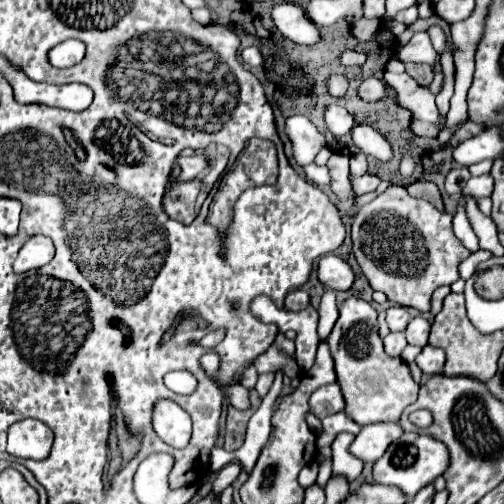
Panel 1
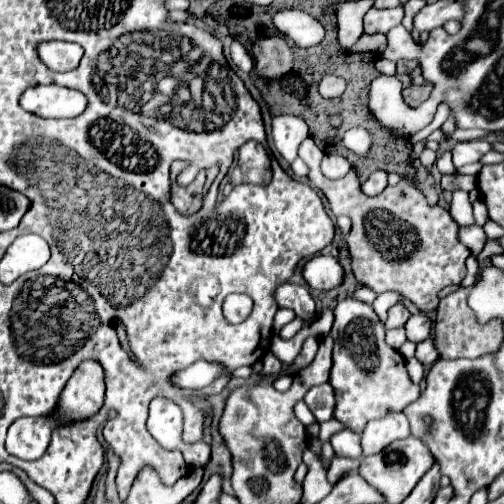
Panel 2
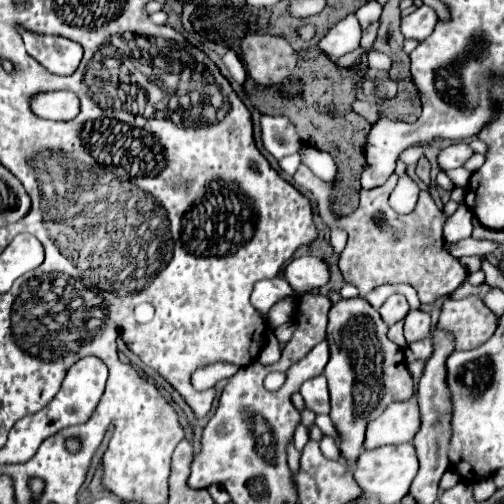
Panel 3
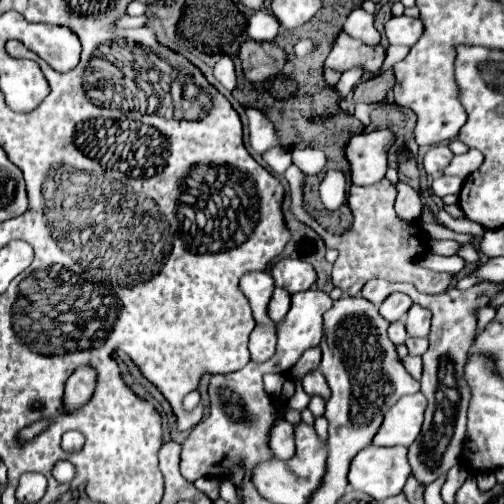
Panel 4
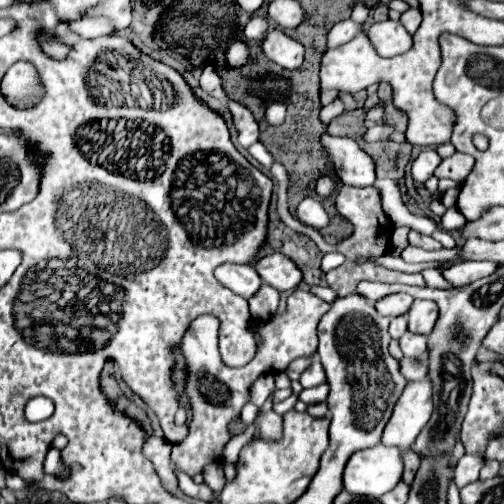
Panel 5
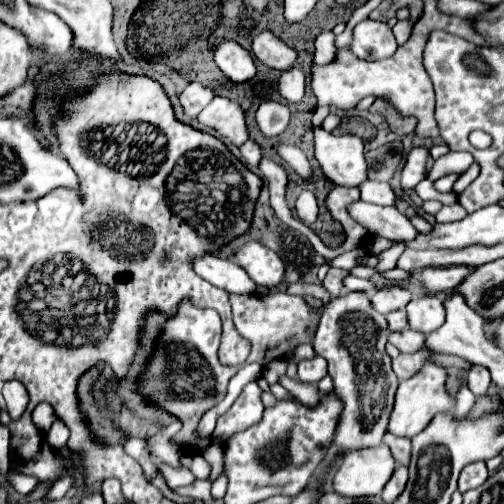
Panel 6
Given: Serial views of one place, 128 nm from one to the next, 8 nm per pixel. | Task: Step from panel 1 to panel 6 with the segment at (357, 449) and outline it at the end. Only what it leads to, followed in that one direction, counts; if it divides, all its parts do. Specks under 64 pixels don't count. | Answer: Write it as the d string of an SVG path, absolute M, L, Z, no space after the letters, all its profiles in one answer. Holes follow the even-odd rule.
M426 360L424 366L408 380L402 380L396 392L396 400L394 400L394 410L390 416L390 424L388 430L394 436L404 436L404 438L412 438L418 432L424 430L424 424L428 424L428 420L432 420L432 416L436 416L436 412L448 412L456 406L456 398L452 394L448 394L446 390L446 380L448 380L448 372L442 366L436 366L432 360Z

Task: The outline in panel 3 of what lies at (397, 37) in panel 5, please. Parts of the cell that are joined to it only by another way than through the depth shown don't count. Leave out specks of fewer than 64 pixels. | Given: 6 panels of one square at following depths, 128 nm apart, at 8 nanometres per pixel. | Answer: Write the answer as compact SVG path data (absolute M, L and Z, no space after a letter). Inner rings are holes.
M420 6L416 12L412 12L410 16L402 18L400 22L400 32L406 40L426 40L426 36L434 30L436 24L436 12L430 6Z

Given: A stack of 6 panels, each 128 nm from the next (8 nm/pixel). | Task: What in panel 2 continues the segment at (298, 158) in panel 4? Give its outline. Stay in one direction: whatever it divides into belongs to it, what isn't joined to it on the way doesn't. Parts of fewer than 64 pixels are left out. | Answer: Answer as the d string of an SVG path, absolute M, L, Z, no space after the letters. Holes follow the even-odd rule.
M326 154L326 156L322 158L320 168L322 168L322 174L324 174L326 178L334 178L334 180L336 180L336 178L344 178L344 176L348 174L350 164L348 164L348 160L342 158L342 156Z

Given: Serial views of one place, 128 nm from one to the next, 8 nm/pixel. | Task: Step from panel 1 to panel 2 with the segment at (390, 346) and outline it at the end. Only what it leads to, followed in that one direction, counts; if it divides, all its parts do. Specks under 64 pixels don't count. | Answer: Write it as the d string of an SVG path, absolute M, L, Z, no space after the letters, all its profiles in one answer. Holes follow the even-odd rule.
M394 328L394 330L388 330L386 332L386 342L392 346L392 348L400 348L404 342L406 342L406 334L404 334L404 328Z

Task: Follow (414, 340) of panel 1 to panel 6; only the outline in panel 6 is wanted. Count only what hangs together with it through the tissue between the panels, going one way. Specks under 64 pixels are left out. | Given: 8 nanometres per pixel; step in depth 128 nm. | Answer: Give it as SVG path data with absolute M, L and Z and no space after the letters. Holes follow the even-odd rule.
M414 298L406 306L408 322L414 330L430 334L444 324L444 304L440 298Z

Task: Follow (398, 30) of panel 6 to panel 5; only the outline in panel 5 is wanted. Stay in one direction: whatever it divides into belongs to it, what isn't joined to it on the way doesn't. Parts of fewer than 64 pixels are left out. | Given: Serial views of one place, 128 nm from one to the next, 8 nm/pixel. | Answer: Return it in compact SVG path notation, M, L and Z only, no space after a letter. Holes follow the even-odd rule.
M409 8L400 16L400 24L402 24L410 34L416 32L416 28L420 26L420 20L422 20L422 14L420 14L418 8Z

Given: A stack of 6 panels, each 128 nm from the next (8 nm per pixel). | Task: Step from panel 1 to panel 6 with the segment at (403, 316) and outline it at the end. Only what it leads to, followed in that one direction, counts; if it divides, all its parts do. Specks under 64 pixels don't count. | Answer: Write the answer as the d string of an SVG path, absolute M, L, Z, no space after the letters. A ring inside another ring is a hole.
M390 284L386 288L380 288L374 296L372 296L372 304L380 314L390 314L392 310L400 310L404 308L408 302L412 300L412 294L408 288L400 286L400 284Z

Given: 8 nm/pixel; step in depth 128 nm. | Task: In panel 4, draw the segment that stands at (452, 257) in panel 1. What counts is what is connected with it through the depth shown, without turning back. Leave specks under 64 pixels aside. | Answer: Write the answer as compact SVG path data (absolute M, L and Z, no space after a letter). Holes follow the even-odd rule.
M292 164L284 172L284 178L288 180L288 186L290 186L290 200L292 200L290 212L294 214L294 218L300 220L302 224L310 226L312 230L316 230L328 248L340 252L340 260L334 262L332 280L334 280L334 286L338 286L344 294L358 296L362 286L372 278L382 278L388 282L410 282L424 294L440 294L450 286L452 274L438 274L438 272L420 268L416 264L416 260L420 260L422 252L426 252L426 236L416 224L406 224L404 220L400 220L396 216L394 188L388 180L380 180L372 186L351 186L348 199L349 208L354 218L352 228L346 234L336 236L336 234L326 232L312 216L308 216L302 210L300 186L302 186L304 174L300 172L300 168Z

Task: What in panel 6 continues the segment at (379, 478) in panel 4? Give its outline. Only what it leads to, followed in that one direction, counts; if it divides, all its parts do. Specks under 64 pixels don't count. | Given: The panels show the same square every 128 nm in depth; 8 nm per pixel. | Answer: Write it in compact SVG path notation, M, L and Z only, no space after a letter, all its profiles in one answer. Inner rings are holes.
M386 444L352 450L334 474L332 490L340 496L376 496L394 472L396 460Z

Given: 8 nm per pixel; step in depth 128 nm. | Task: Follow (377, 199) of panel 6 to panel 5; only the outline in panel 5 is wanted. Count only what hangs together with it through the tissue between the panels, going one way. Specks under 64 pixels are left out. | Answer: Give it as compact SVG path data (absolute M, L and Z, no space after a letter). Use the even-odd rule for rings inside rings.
M384 178L384 180L376 180L374 188L378 188L380 192L380 202L384 208L384 214L390 218L390 222L394 226L410 226L422 234L432 234L436 230L436 222L432 218L426 216L414 216L402 202L400 198L400 188L394 180Z

